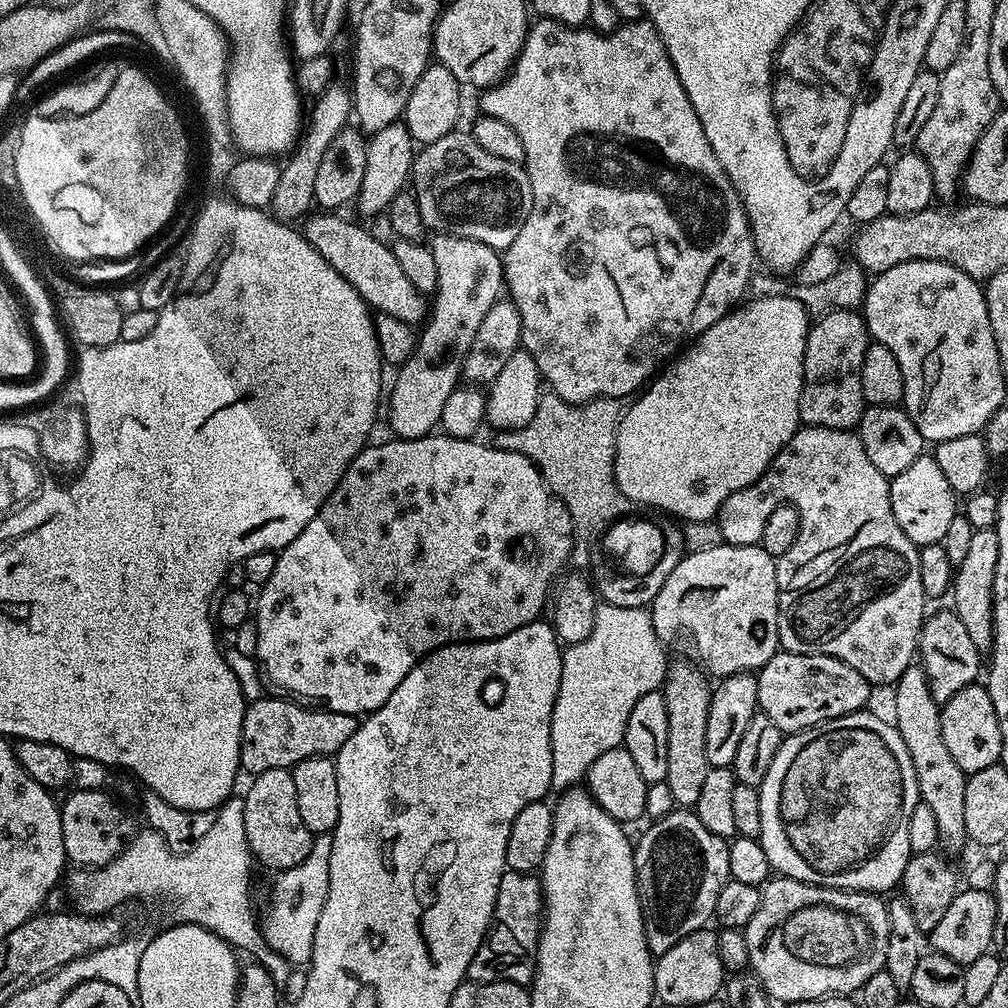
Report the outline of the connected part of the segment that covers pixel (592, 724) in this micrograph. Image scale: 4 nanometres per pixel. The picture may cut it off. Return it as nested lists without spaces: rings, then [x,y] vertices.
[[[597,603],[594,614],[594,630],[586,642],[569,644],[563,649],[562,682],[558,686],[558,698],[554,702],[554,714],[550,722],[550,750],[554,758],[552,788],[567,790],[585,779],[594,762],[606,750],[614,750],[624,743],[626,722],[630,722],[630,710],[642,694],[657,691],[668,675],[669,657],[664,657],[665,645],[661,644],[654,630],[652,614],[648,608],[610,606]]]

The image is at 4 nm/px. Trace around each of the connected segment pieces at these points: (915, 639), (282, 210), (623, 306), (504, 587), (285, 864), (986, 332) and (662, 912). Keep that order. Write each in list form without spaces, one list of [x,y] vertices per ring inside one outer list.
[[[801,427],[792,436],[787,448],[784,448],[772,459],[771,464],[755,482],[730,494],[726,502],[722,502],[720,511],[715,517],[714,523],[722,530],[722,538],[725,544],[759,544],[762,538],[762,526],[766,526],[766,518],[770,518],[771,512],[779,504],[792,504],[800,515],[800,529],[798,538],[794,538],[794,546],[786,550],[776,561],[776,573],[778,574],[778,590],[780,591],[780,601],[778,602],[778,634],[780,635],[780,648],[786,652],[794,654],[806,654],[807,656],[833,656],[835,660],[846,662],[862,678],[866,678],[869,685],[888,684],[895,685],[896,679],[909,666],[914,663],[914,657],[918,652],[920,643],[920,627],[926,619],[924,604],[926,597],[922,590],[922,578],[918,574],[918,545],[910,542],[906,534],[902,534],[902,526],[898,526],[898,518],[894,518],[894,510],[890,506],[890,490],[888,485],[889,477],[883,476],[866,458],[866,450],[862,450],[862,442],[855,431],[843,428],[810,428]]]
[[[329,86],[323,94],[315,97],[316,104],[310,108],[310,115],[302,128],[302,135],[287,157],[288,165],[285,163],[280,170],[278,186],[274,186],[274,194],[270,205],[271,215],[277,220],[285,222],[298,222],[313,211],[316,204],[316,195],[314,194],[314,181],[318,175],[318,165],[322,163],[322,157],[326,155],[326,150],[330,142],[343,128],[349,127],[350,117],[353,115],[352,94],[347,87],[336,88]]]
[[[647,18],[621,23],[609,33],[597,32],[588,26],[572,28],[557,20],[537,19],[529,27],[512,71],[499,84],[481,91],[479,96],[479,111],[483,115],[502,118],[502,122],[522,138],[523,167],[530,178],[530,214],[526,222],[522,222],[518,238],[507,241],[505,248],[508,249],[502,252],[504,283],[520,315],[523,351],[534,358],[543,383],[567,404],[588,404],[601,396],[625,398],[639,393],[665,361],[675,357],[685,345],[741,303],[740,295],[747,290],[748,279],[752,276],[752,263],[758,260],[744,203],[726,170],[722,170],[722,162],[718,162],[718,154],[714,154],[706,130],[702,130],[702,122],[678,78],[678,70],[674,70],[674,62],[670,62],[670,54],[658,30]]]
[[[429,434],[419,437],[417,440],[399,438],[390,440],[389,444],[374,445],[375,443],[373,443],[371,446],[365,447],[364,451],[356,455],[354,462],[350,462],[346,474],[338,482],[338,486],[330,494],[330,498],[326,498],[326,502],[320,507],[318,514],[314,514],[314,518],[310,518],[310,522],[306,522],[306,530],[302,530],[302,534],[298,534],[298,538],[294,538],[294,542],[290,542],[280,549],[274,562],[274,574],[270,574],[270,578],[266,578],[266,582],[259,585],[258,592],[260,592],[260,597],[257,595],[254,600],[254,625],[256,624],[256,650],[254,650],[254,656],[259,663],[261,673],[266,677],[267,683],[269,685],[270,683],[277,684],[284,691],[281,693],[291,694],[293,697],[305,696],[308,699],[305,701],[308,702],[321,700],[324,703],[321,705],[329,712],[341,712],[342,714],[350,714],[357,718],[363,717],[365,714],[377,712],[386,702],[386,698],[390,698],[390,694],[394,694],[394,690],[398,690],[398,682],[402,682],[402,678],[406,678],[406,674],[410,674],[412,667],[423,656],[429,656],[434,650],[444,648],[448,644],[467,644],[478,640],[493,640],[499,636],[510,634],[510,630],[518,630],[518,626],[526,626],[530,621],[537,619],[541,615],[540,611],[543,608],[545,611],[546,605],[550,600],[550,585],[561,575],[560,567],[567,562],[568,555],[572,552],[572,544],[574,545],[572,519],[566,510],[566,506],[557,496],[552,495],[552,489],[544,483],[540,469],[533,464],[530,458],[526,458],[517,452],[508,452],[504,448],[493,446],[491,443],[488,443],[489,445],[479,444],[479,439],[476,438],[459,440],[453,436]]]
[[[267,768],[251,777],[252,785],[243,793],[246,814],[246,842],[248,851],[260,864],[273,868],[273,873],[285,872],[298,866],[310,854],[314,833],[302,822],[298,810],[298,790],[291,771],[286,768]]]
[[[911,260],[879,273],[869,283],[862,305],[864,324],[873,341],[898,358],[904,379],[903,407],[918,426],[925,442],[933,445],[946,442],[946,438],[962,438],[962,434],[980,434],[987,428],[990,418],[1005,407],[1002,362],[990,326],[988,298],[981,281],[970,274],[933,260]]]
[[[677,807],[649,824],[652,825],[641,834],[640,841],[635,841],[634,866],[646,946],[658,958],[713,919],[718,890],[730,878],[730,854],[729,841],[710,834],[695,811],[687,807]]]

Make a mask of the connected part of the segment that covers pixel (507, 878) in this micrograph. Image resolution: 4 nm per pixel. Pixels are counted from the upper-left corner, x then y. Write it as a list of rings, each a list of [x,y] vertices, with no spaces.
[[[506,870],[498,882],[498,898],[492,915],[492,925],[478,946],[478,954],[468,967],[468,980],[478,982],[514,982],[531,985],[536,973],[536,947],[544,918],[544,889],[539,875]]]

